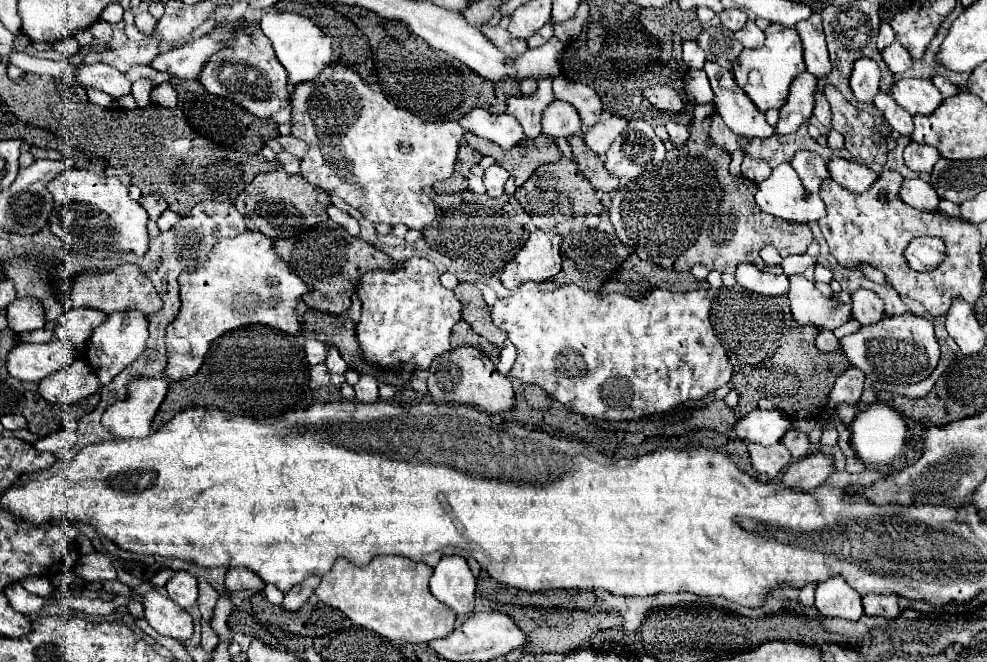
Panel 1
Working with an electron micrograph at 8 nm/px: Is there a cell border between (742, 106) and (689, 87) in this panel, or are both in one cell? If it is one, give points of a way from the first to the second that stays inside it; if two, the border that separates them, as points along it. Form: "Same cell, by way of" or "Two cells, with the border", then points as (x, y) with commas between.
Two cells, with the border (703, 68), (703, 70), (706, 72), (706, 75), (708, 76), (708, 79), (710, 80), (710, 85), (714, 94), (712, 105)

